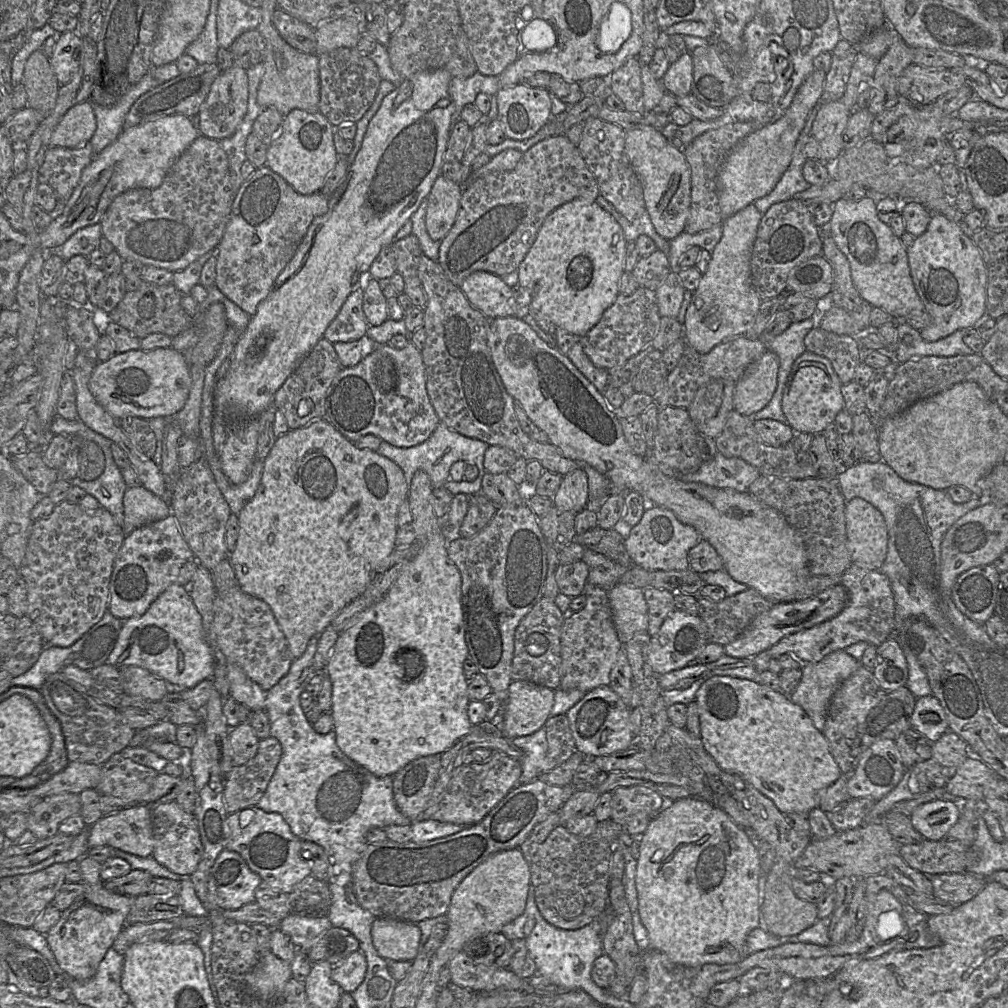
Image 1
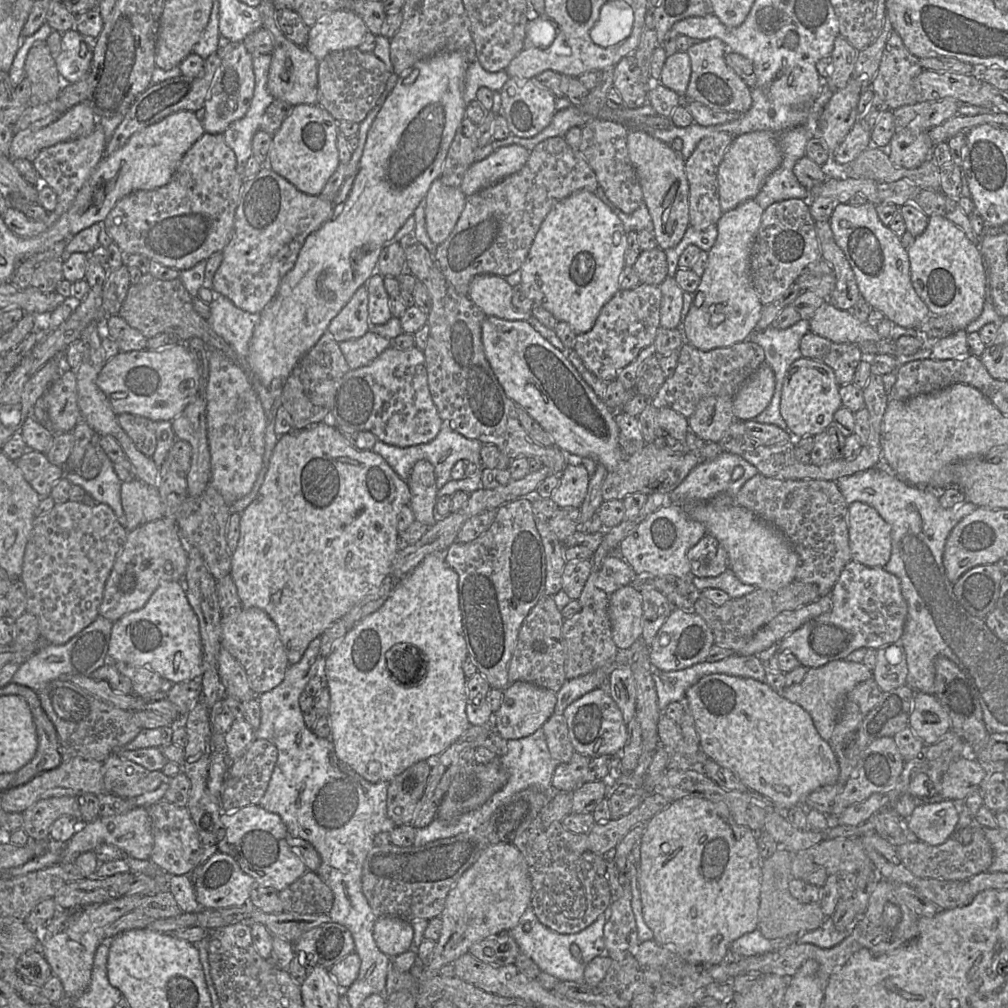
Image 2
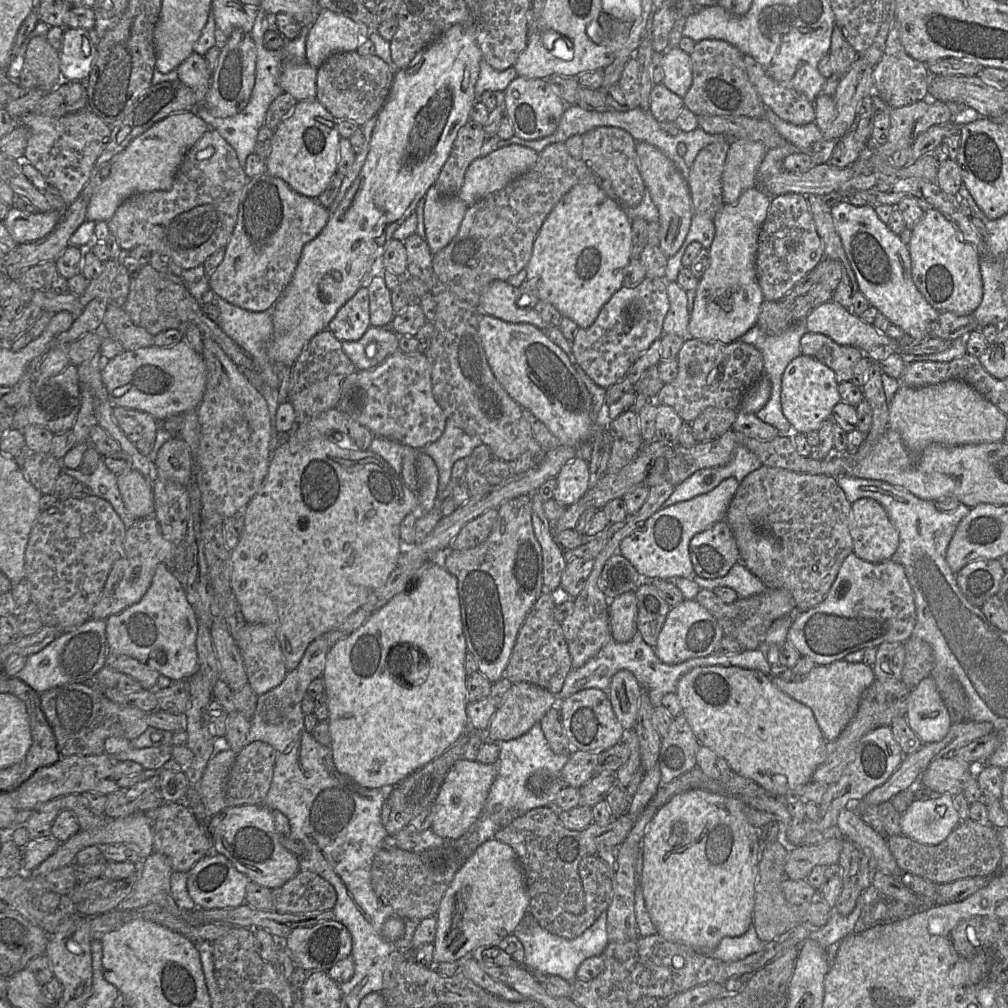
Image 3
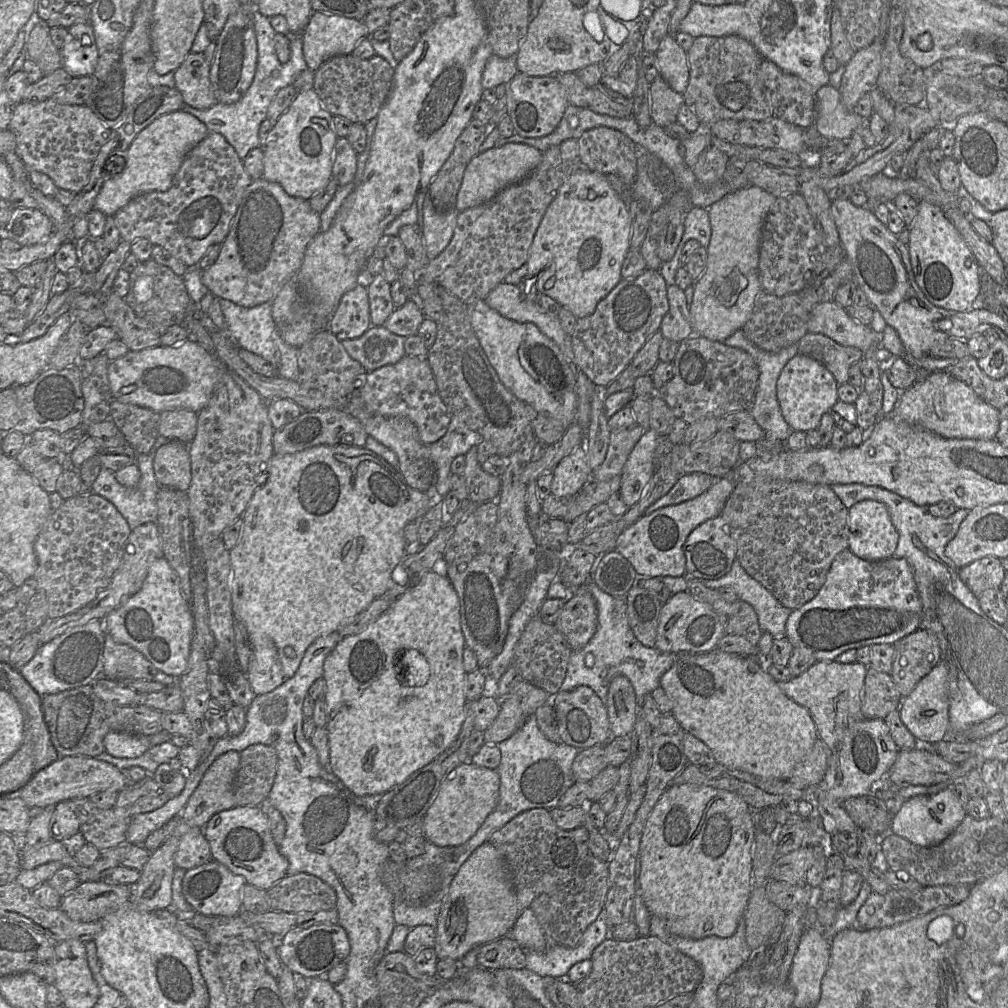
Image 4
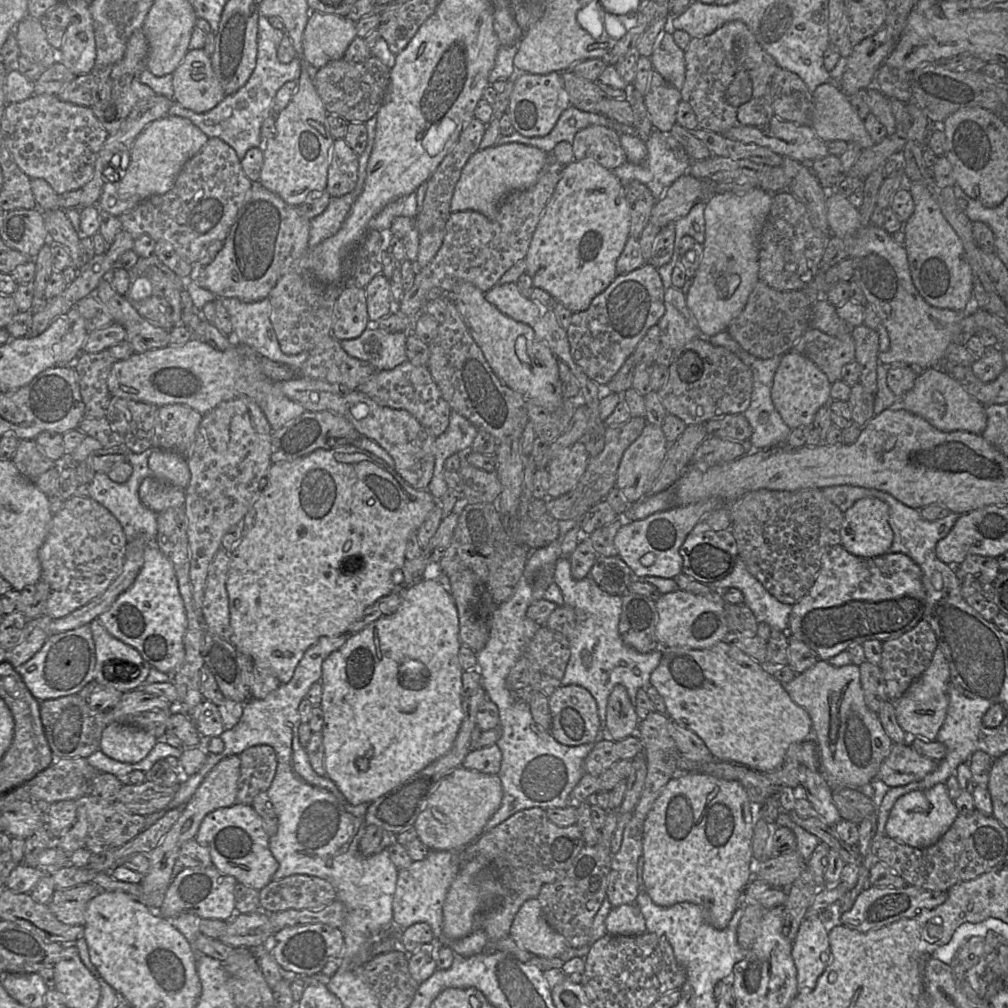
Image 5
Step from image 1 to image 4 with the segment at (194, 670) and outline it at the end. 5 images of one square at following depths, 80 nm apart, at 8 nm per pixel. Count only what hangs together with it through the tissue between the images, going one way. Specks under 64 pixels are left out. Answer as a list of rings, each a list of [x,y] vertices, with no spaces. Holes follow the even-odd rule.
[[[164,557],[149,565],[141,589],[111,611],[103,623],[106,633],[115,641],[142,653],[159,671],[176,678],[186,671],[195,631],[194,617],[182,594],[178,575]]]

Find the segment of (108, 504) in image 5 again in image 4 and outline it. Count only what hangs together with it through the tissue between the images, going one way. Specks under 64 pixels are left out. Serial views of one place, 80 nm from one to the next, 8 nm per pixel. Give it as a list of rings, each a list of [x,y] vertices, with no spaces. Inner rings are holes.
[[[158,436],[150,453],[136,455],[135,463],[137,464],[141,473],[140,480],[136,486],[127,487],[120,484],[115,478],[115,472],[112,472],[105,467],[101,467],[98,476],[90,486],[91,492],[102,496],[106,500],[110,501],[117,508],[120,514],[127,521],[131,530],[144,523],[156,522],[157,520],[157,494],[161,485],[158,483],[154,475],[153,456],[155,450],[167,443],[168,441],[169,439],[163,436]]]

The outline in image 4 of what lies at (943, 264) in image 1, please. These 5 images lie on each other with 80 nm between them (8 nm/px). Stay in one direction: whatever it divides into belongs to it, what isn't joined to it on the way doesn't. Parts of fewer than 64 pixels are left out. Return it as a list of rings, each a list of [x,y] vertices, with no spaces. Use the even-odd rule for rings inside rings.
[[[926,201],[918,202],[917,215],[909,232],[907,248],[911,269],[925,298],[934,306],[949,311],[965,312],[973,308],[980,293],[982,268],[942,209]]]

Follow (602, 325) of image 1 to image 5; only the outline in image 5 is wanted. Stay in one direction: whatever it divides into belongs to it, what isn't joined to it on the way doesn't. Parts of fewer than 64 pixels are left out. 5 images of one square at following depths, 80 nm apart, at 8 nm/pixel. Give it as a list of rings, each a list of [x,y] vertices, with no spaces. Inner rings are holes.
[[[645,263],[630,273],[617,275],[603,292],[593,298],[587,310],[572,314],[567,337],[575,364],[597,385],[606,385],[620,370],[627,358],[634,353],[648,330],[657,325],[664,315],[664,293],[665,288],[658,270],[649,263]]]

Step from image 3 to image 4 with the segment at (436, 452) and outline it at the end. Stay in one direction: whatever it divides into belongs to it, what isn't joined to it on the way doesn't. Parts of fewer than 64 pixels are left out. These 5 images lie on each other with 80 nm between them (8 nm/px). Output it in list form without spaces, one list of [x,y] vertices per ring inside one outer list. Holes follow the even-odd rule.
[[[451,416],[446,433],[428,446],[435,464],[435,485],[433,496],[443,500],[450,489],[450,466],[454,458],[465,455],[471,447],[478,445],[482,436],[469,429],[457,416]]]

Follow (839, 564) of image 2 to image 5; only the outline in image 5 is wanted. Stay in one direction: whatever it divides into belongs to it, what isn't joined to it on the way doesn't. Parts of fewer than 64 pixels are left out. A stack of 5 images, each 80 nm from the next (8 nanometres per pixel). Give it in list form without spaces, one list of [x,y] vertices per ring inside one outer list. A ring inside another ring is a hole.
[[[808,488],[795,491],[759,489],[744,493],[726,504],[736,539],[738,554],[748,571],[780,602],[794,605],[806,596],[821,567],[822,557],[833,546],[841,545],[842,512],[828,500],[822,489]]]

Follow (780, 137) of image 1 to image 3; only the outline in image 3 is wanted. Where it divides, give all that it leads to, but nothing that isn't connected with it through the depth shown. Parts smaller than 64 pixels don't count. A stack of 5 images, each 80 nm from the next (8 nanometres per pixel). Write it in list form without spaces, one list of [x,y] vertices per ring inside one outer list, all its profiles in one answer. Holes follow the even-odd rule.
[[[732,139],[722,174],[724,204],[734,204],[740,195],[757,185],[757,172],[767,148],[761,143],[746,139]]]

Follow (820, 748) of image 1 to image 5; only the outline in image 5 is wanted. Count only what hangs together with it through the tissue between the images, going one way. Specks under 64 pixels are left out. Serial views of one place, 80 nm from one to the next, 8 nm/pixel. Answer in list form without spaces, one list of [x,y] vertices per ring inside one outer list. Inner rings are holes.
[[[723,641],[707,649],[661,649],[662,657],[657,668],[651,673],[650,686],[663,697],[666,715],[670,721],[701,738],[716,760],[768,773],[782,767],[790,745],[809,740],[812,732],[809,714],[791,699],[781,682],[773,676],[774,666],[769,662],[760,664]]]

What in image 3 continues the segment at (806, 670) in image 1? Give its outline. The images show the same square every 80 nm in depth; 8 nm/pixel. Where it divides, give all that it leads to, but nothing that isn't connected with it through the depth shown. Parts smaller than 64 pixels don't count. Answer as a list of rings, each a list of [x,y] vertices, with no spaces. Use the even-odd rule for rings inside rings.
[[[838,660],[829,665],[815,666],[801,682],[774,680],[774,686],[792,699],[809,707],[827,742],[837,739],[856,715],[866,689],[874,682],[873,667]]]

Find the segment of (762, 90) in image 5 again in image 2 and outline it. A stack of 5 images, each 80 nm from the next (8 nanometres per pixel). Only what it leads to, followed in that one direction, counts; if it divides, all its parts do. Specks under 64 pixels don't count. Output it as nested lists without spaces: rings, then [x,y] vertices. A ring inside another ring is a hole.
[[[717,38],[704,40],[692,45],[687,53],[691,61],[691,77],[684,97],[684,102],[699,102],[714,111],[744,114],[752,106],[751,88],[742,78],[730,68],[725,61],[725,54],[729,51],[726,44]]]

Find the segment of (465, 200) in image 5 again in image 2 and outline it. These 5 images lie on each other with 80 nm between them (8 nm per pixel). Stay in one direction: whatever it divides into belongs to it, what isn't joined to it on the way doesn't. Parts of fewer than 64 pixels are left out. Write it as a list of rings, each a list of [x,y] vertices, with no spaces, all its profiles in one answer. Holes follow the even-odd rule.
[[[508,145],[495,150],[468,168],[460,185],[461,191],[470,196],[519,171],[529,159],[530,152],[520,145]]]

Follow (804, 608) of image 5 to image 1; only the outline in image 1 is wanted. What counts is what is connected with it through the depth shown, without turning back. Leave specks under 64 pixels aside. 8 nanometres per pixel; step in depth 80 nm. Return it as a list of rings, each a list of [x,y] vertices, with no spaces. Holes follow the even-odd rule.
[[[852,563],[841,575],[840,584],[848,593],[844,609],[825,622],[782,638],[766,650],[770,658],[777,659],[783,654],[790,654],[802,664],[816,663],[828,654],[845,650],[856,642],[865,641],[878,647],[892,636],[895,600],[888,577],[879,570],[868,570]]]

